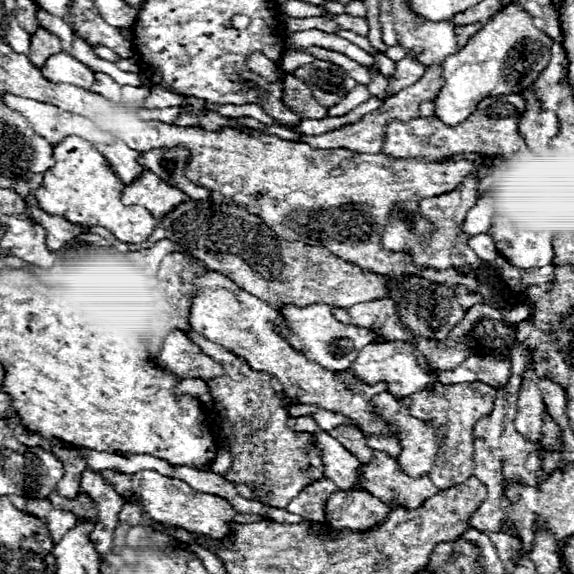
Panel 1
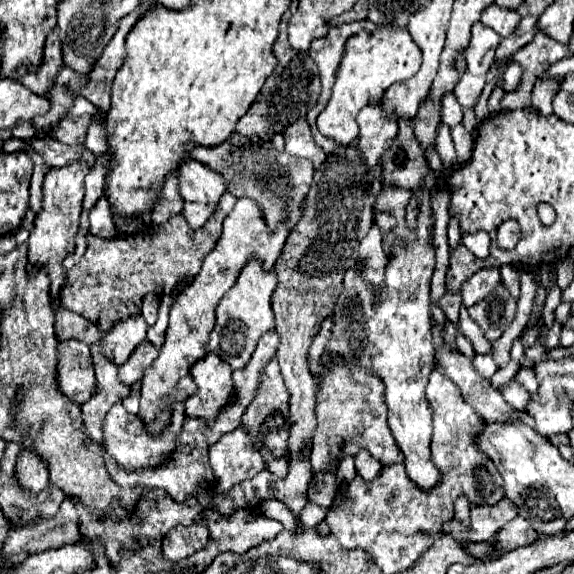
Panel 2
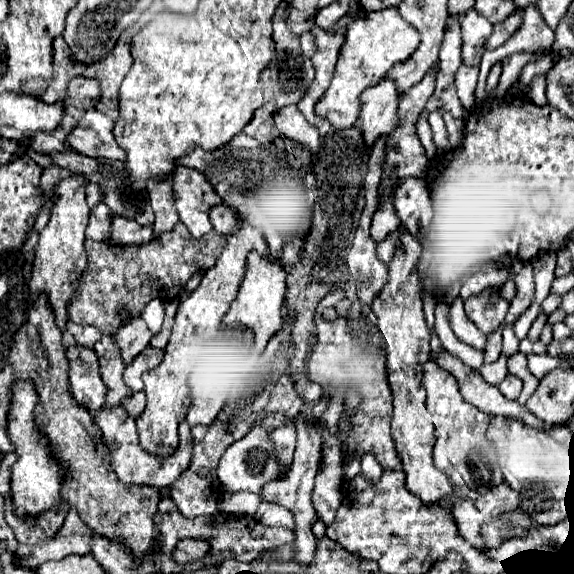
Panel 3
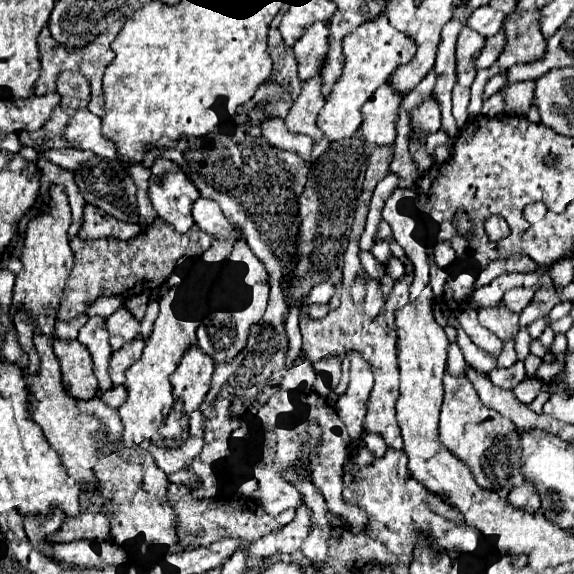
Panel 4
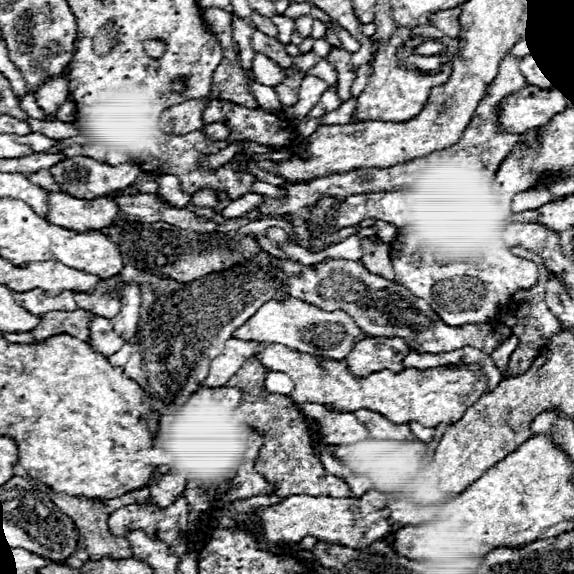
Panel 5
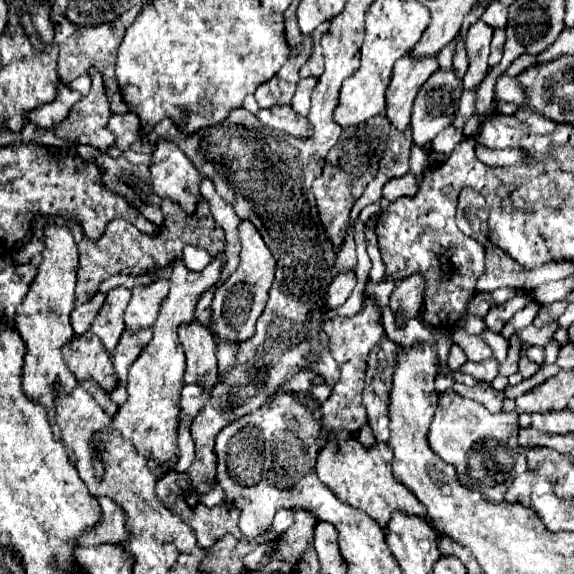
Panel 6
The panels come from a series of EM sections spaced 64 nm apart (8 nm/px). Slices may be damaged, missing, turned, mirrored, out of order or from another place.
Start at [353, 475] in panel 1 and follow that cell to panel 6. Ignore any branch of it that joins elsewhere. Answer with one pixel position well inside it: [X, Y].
[146, 302]

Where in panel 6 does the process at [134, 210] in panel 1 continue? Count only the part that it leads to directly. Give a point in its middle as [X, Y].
[393, 27]

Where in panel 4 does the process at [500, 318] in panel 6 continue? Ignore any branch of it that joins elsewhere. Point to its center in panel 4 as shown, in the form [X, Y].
[516, 300]

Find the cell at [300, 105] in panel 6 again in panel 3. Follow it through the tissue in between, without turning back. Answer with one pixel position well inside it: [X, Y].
[328, 45]

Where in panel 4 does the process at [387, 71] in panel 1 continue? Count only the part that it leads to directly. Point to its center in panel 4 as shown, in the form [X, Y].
[508, 379]

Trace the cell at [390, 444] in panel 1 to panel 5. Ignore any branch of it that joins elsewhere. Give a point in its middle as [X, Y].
[419, 431]

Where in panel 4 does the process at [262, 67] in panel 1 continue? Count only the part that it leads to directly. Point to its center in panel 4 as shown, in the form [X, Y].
[497, 230]

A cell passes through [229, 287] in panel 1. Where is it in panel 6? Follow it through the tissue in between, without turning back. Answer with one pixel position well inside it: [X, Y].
[150, 418]

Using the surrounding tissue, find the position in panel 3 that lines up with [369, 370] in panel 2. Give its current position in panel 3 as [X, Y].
[374, 380]

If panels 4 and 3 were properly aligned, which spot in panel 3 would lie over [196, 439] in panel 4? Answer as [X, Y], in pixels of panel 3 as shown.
[190, 455]

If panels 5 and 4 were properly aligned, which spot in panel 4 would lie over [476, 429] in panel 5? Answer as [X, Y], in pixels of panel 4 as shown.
[101, 451]

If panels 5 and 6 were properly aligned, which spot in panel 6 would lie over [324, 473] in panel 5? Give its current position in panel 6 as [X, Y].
[97, 288]

